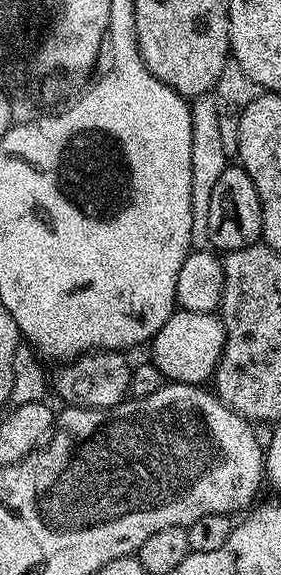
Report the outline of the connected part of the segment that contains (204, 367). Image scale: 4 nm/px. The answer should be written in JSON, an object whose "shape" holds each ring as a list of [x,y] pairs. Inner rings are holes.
{"shape":[[[178,309],[155,335],[149,346],[149,356],[154,365],[160,367],[167,382],[175,385],[205,386],[214,376],[214,369],[224,351],[225,338],[226,332],[221,316]]]}

